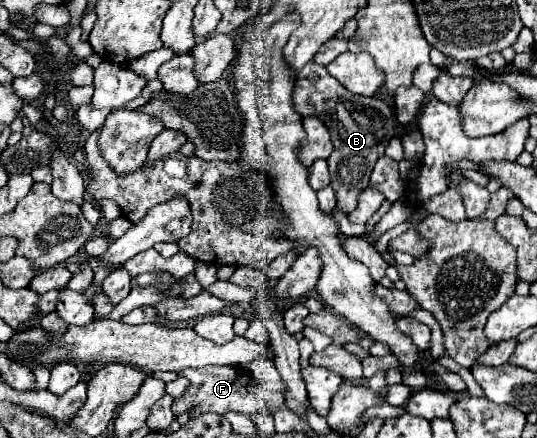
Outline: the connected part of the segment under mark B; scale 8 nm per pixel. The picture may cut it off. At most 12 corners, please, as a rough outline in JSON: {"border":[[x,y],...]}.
{"border":[[309,62],[295,110],[329,128],[337,206],[349,214],[395,136],[393,110]]}

